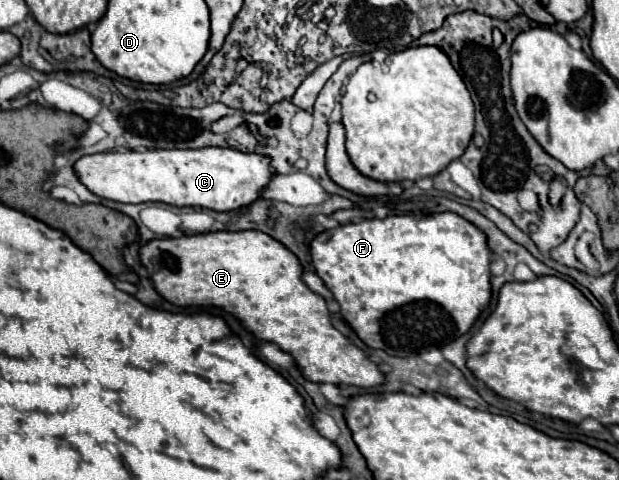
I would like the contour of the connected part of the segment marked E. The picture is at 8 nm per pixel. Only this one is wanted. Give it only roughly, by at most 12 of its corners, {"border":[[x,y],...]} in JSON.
{"border":[[260,230],[140,250],[174,306],[216,306],[312,382],[384,372]]}

